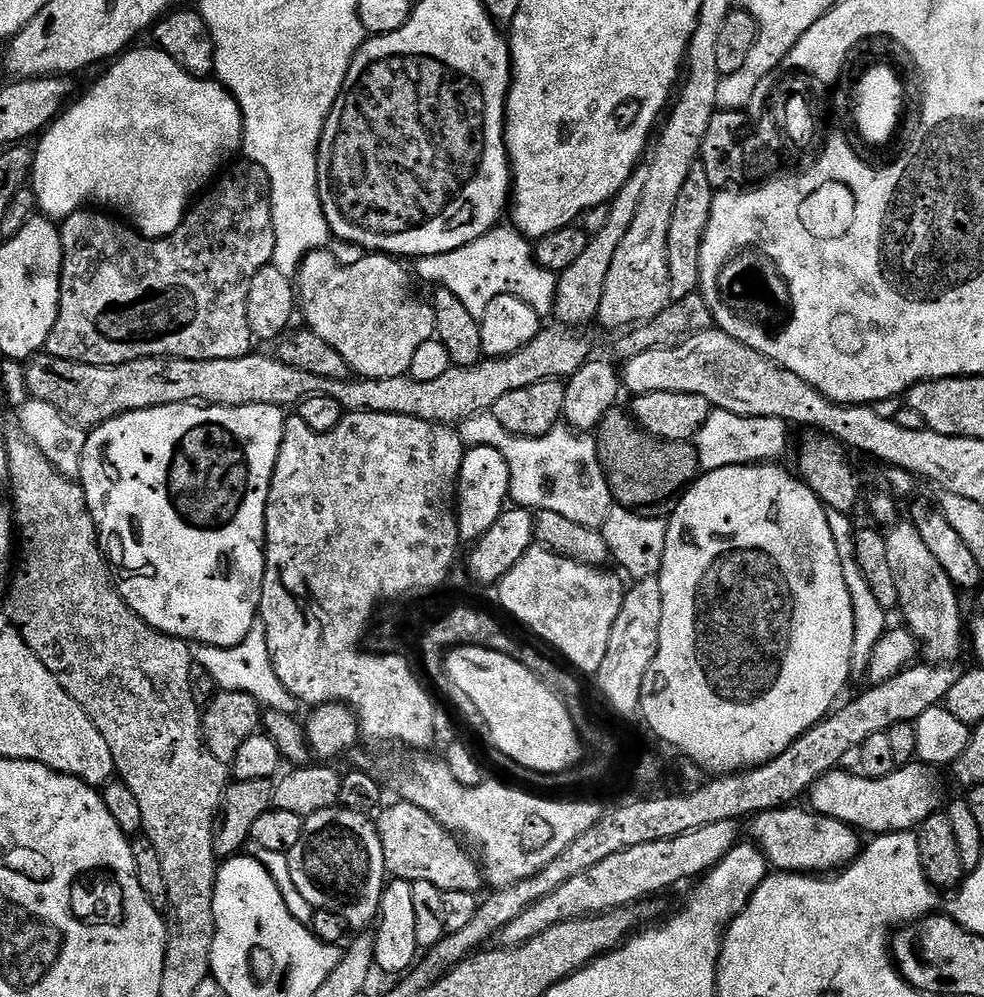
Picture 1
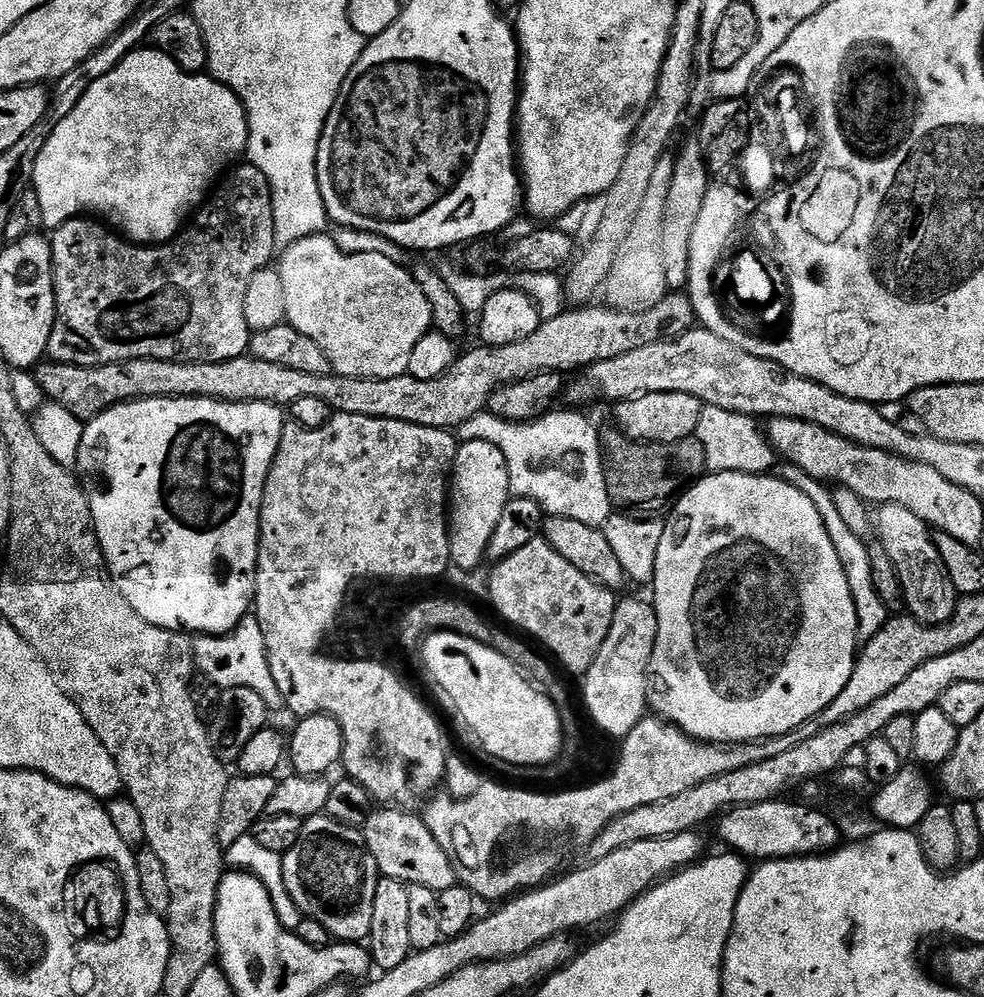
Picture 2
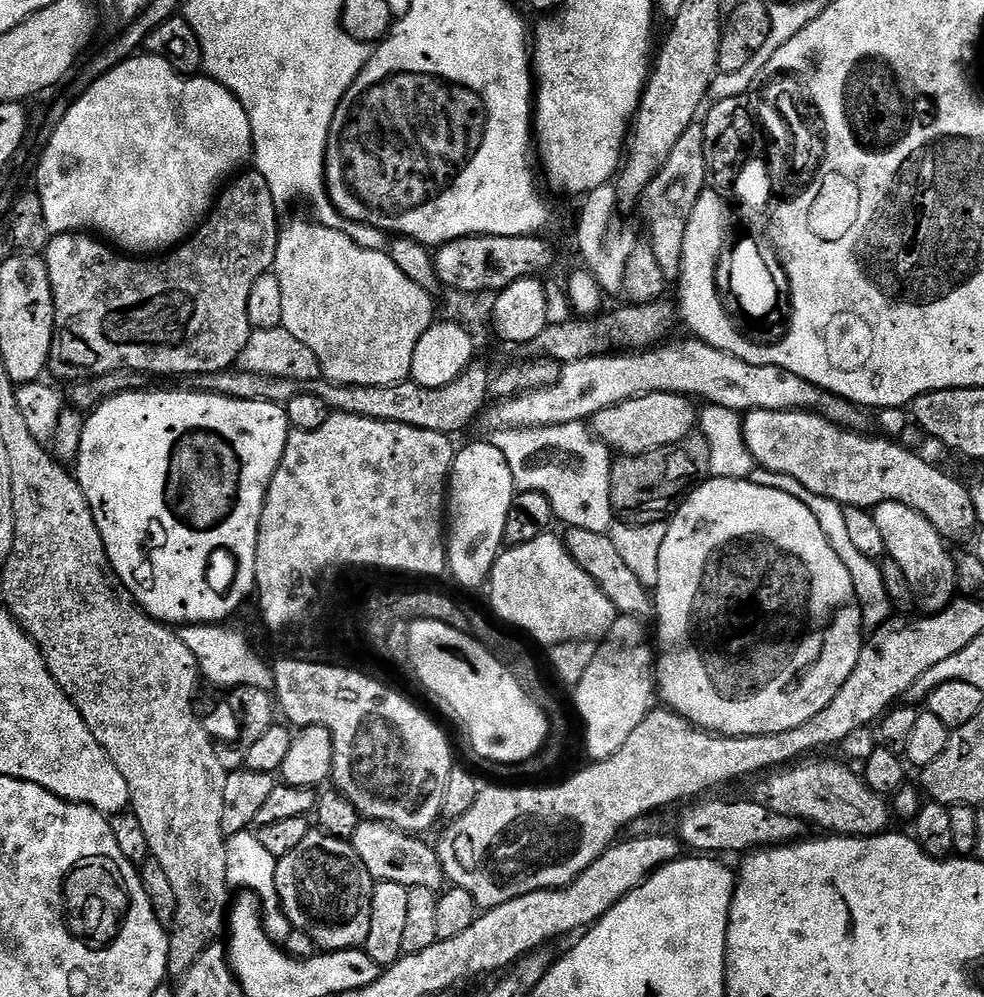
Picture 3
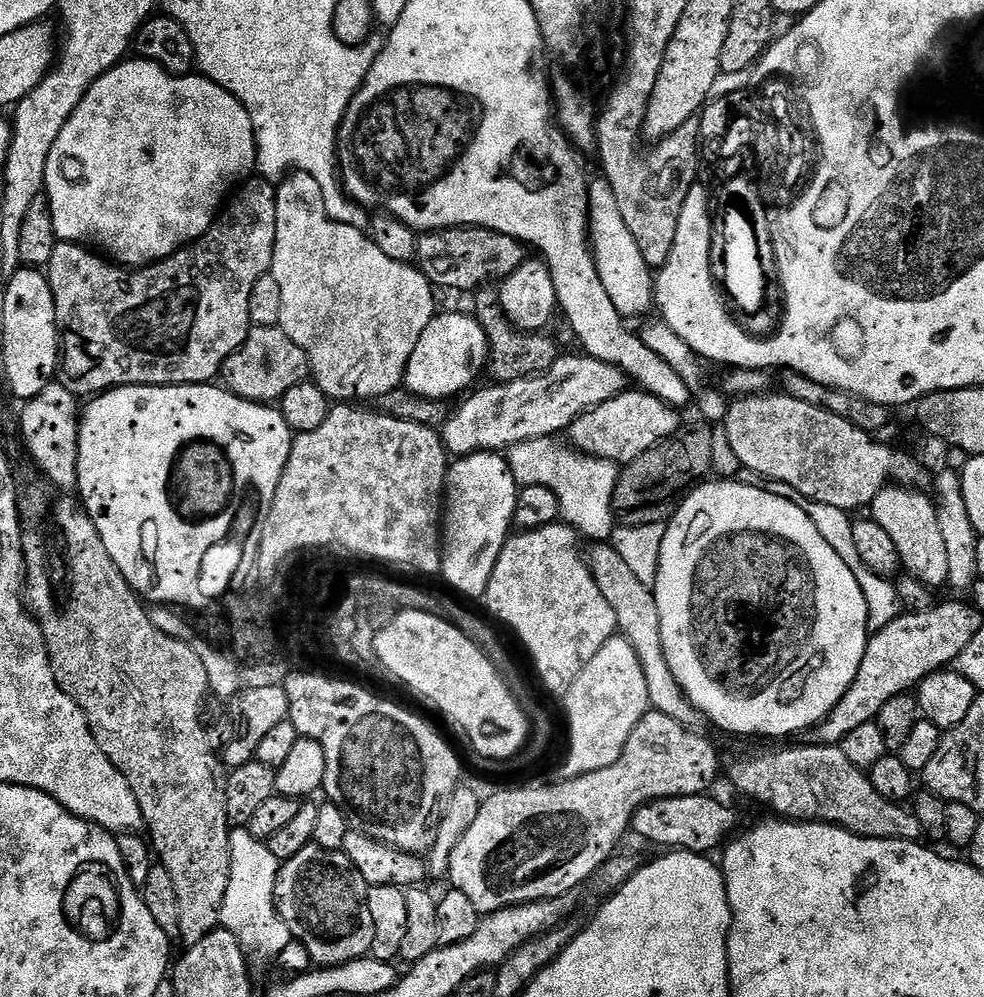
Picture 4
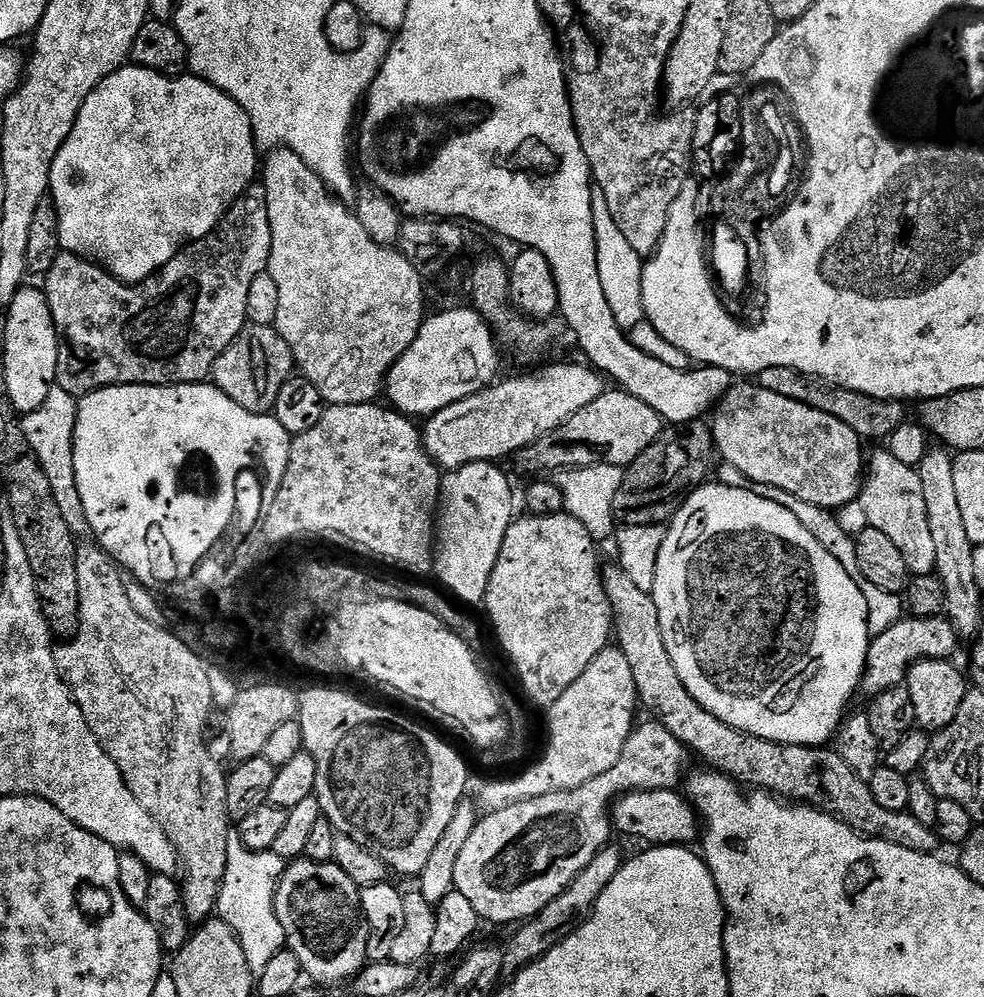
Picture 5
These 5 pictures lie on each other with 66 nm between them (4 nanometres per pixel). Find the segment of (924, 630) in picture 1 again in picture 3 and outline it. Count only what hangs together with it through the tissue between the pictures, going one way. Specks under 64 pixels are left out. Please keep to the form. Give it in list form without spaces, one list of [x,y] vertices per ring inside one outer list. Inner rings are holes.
[[[882,502],[872,512],[874,522],[882,530],[887,559],[898,562],[906,574],[906,582],[910,582],[910,590],[914,590],[917,605],[925,613],[941,612],[957,599],[956,561],[953,553],[948,553],[945,537],[927,520],[921,512],[910,506],[902,506],[902,502]]]

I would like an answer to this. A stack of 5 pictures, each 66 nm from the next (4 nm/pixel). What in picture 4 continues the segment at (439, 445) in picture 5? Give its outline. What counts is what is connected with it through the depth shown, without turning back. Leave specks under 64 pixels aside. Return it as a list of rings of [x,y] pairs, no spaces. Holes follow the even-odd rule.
[[[557,355],[554,366],[538,376],[505,384],[493,383],[492,388],[477,387],[464,398],[469,400],[459,401],[456,413],[453,411],[443,423],[444,447],[453,457],[459,458],[475,452],[509,450],[524,440],[555,437],[558,432],[571,428],[583,412],[602,406],[602,402],[610,402],[610,398],[629,387],[630,381],[622,370],[593,356],[579,355]]]

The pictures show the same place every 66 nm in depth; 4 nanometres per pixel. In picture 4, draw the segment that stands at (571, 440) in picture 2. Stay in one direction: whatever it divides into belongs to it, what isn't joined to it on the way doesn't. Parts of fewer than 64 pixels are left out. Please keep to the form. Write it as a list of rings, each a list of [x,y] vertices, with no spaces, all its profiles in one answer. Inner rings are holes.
[[[555,437],[530,439],[509,449],[506,459],[517,485],[540,485],[554,490],[558,497],[561,519],[569,527],[576,529],[585,539],[590,538],[589,541],[609,541],[616,527],[612,502],[619,476],[619,465],[612,460],[590,456],[558,441]]]

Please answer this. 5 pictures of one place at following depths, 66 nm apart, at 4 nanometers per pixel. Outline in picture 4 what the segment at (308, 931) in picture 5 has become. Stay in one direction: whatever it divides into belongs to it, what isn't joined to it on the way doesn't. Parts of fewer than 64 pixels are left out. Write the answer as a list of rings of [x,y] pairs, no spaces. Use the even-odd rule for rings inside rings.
[[[313,842],[281,863],[276,876],[276,909],[286,922],[288,936],[299,937],[310,950],[313,965],[345,964],[371,953],[374,918],[370,918],[369,887],[341,849],[326,850]]]

